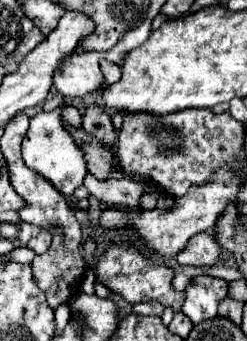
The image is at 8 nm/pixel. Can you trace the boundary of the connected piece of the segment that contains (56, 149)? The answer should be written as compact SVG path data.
M62 103L54 111L36 113L30 119L30 129L22 141L22 157L30 169L44 175L62 195L72 195L74 189L82 185L88 171L86 171L86 161L84 161L82 149L76 145L70 131L62 123L62 109L64 107L66 105Z

